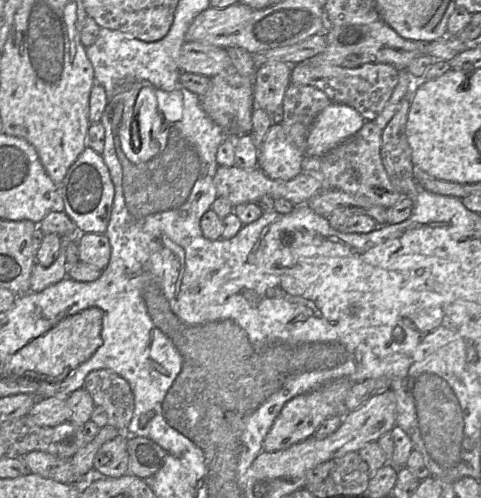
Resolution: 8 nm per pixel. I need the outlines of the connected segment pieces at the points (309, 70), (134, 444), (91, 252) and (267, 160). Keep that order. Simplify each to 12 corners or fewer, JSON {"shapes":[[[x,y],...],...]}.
{"shapes":[[[385,63],[356,68],[292,65],[310,85],[373,121],[398,83]],[[128,436],[128,473],[155,474],[166,451],[149,438]],[[80,233],[79,261],[104,270],[111,257],[105,234]],[[272,124],[258,149],[269,178],[302,171],[303,153]]]}

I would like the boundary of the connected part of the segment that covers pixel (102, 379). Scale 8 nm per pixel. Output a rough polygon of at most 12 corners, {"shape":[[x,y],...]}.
{"shape":[[108,369],[83,386],[108,424],[125,432],[134,413],[129,383]]}

